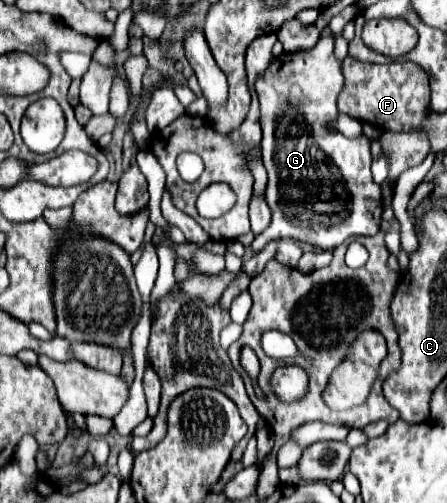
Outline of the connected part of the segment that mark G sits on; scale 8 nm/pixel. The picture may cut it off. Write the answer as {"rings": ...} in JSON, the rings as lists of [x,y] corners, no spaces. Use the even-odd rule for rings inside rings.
{"rings":[[[320,37],[316,47],[298,53],[284,53],[274,57],[268,69],[256,77],[256,93],[260,101],[260,125],[262,125],[262,161],[268,171],[266,203],[272,211],[272,221],[264,233],[260,233],[250,251],[260,251],[268,241],[274,239],[298,239],[312,243],[322,249],[332,249],[344,243],[348,237],[364,235],[372,237],[380,231],[382,215],[382,187],[374,183],[370,173],[372,153],[368,139],[346,139],[340,131],[332,129],[338,117],[338,95],[344,87],[344,75],[340,61],[334,55],[334,39]],[[320,193],[330,193],[330,203],[312,201]],[[306,203],[308,211],[298,211],[298,205]]]}

